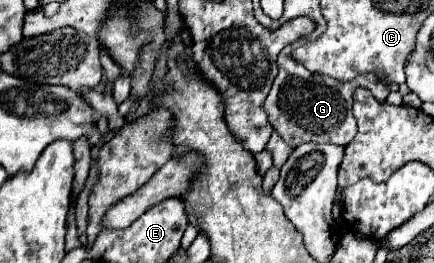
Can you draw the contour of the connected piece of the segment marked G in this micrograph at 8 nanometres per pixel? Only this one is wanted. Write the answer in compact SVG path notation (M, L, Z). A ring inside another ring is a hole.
M289 54L289 64L279 66L279 74L273 80L263 108L273 128L279 130L281 138L289 146L299 146L303 142L333 142L347 146L357 134L357 120L351 112L353 92L357 88L367 88L379 102L385 102L391 92L375 74L359 76L357 84L343 84L333 78L309 72Z

